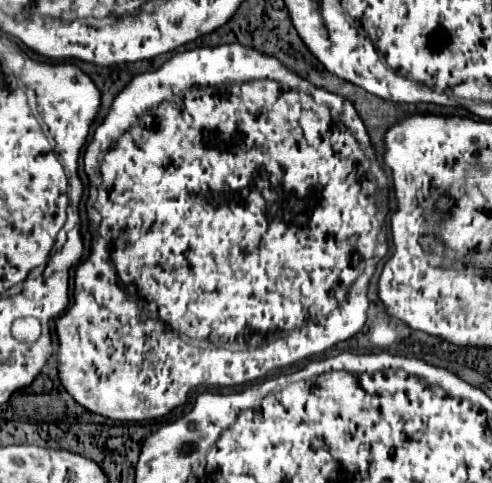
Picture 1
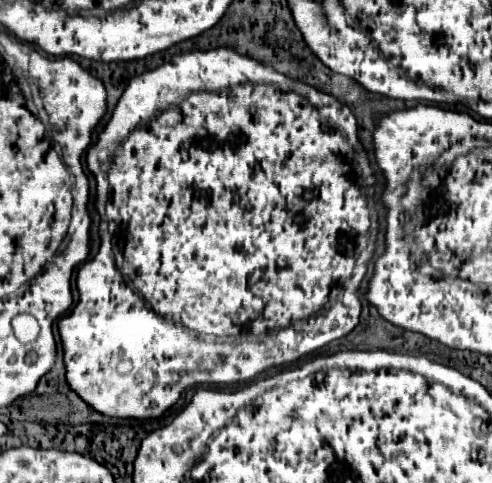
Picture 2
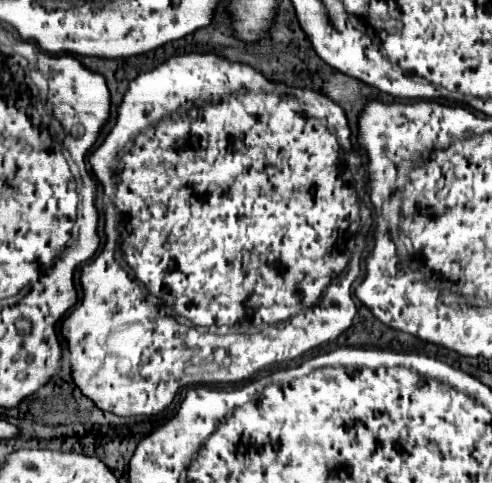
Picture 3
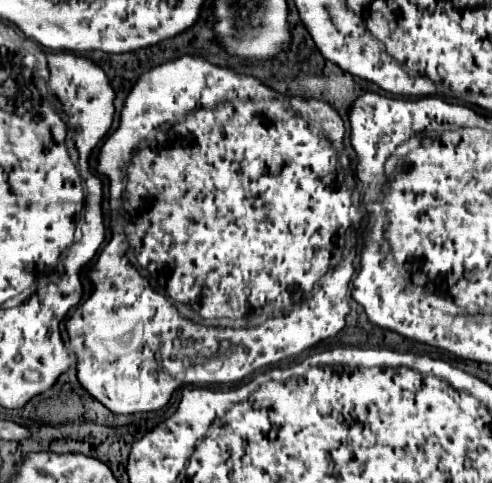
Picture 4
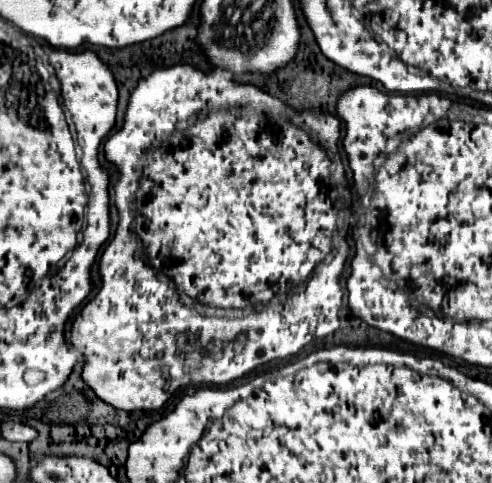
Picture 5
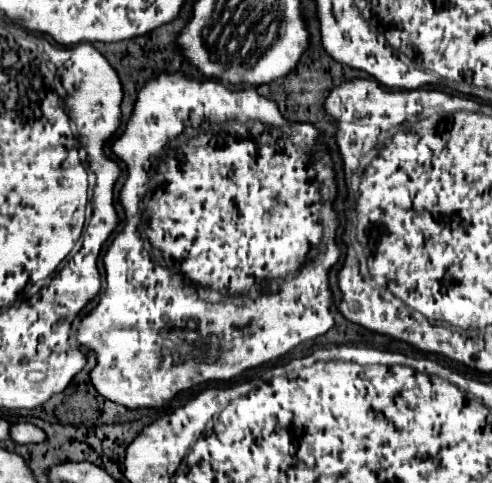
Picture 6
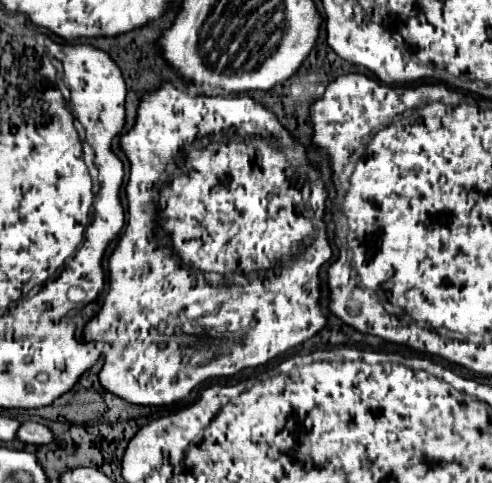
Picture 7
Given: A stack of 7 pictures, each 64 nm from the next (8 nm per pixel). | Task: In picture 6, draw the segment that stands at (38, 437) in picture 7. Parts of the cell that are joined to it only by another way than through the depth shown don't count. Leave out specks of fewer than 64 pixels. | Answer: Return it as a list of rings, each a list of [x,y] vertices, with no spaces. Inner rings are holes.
[[[20,422],[20,424],[12,424],[10,440],[14,440],[16,444],[34,444],[34,442],[46,440],[46,434],[40,428],[36,428],[34,424]]]

